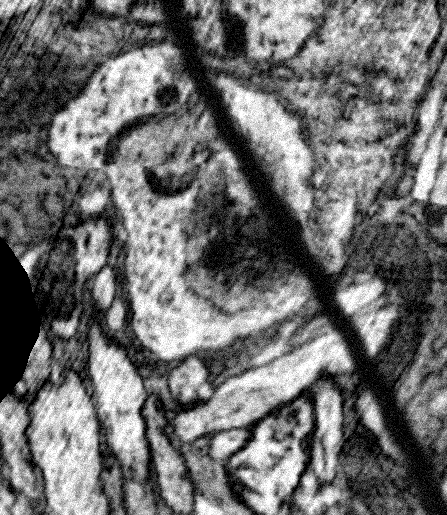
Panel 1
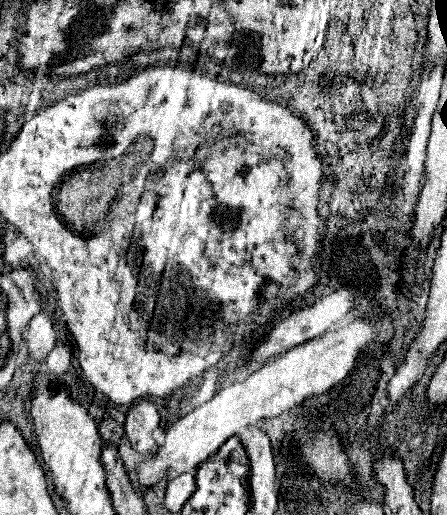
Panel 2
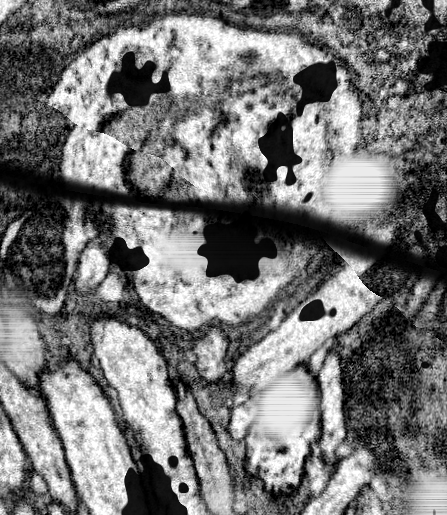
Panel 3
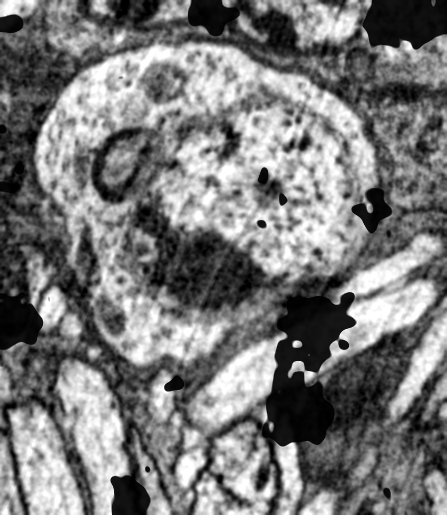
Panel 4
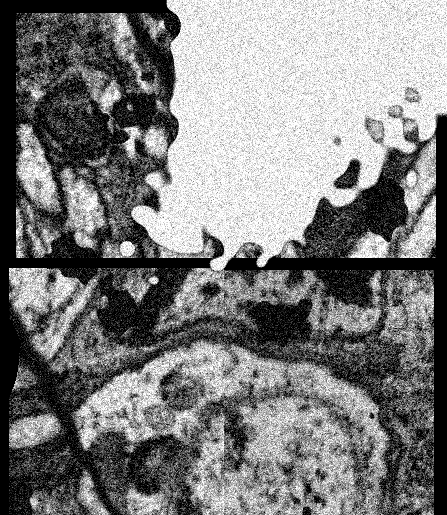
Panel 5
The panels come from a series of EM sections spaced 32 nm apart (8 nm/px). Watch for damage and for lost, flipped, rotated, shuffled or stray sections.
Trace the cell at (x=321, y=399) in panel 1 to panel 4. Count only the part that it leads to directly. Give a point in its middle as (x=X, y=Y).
(x=287, y=453)

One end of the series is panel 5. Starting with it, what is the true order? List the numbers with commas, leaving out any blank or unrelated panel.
5, 4, 3, 2, 1

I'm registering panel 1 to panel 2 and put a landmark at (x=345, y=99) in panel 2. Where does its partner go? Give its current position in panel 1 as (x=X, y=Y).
(x=350, y=92)

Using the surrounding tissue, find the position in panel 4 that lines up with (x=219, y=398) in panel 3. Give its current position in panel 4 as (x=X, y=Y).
(x=166, y=438)

